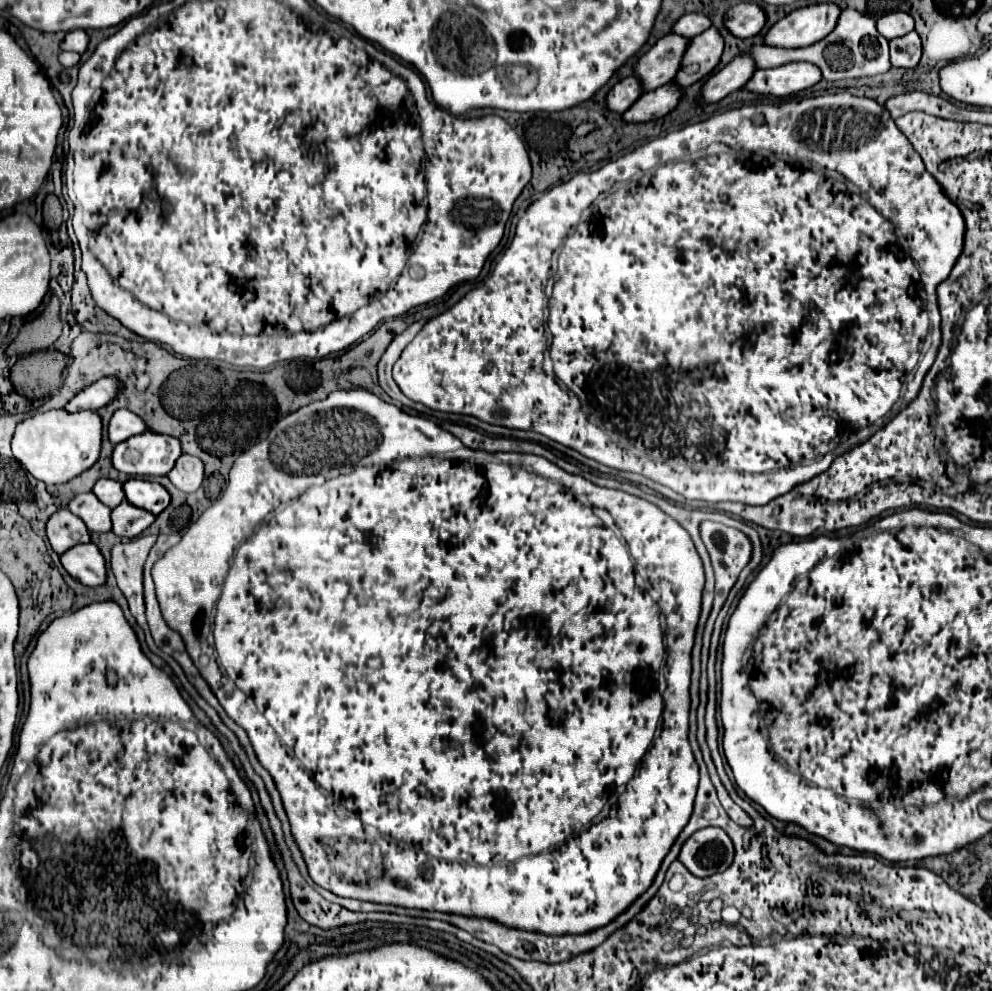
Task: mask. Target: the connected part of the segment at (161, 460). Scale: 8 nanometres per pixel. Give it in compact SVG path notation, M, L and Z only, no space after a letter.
M143 432L115 446L113 466L131 476L165 476L181 454L179 438Z

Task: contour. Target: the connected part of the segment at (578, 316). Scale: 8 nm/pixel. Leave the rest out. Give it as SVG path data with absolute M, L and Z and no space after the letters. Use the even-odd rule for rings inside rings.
M839 92L839 94L827 94L827 96L815 96L815 98L803 98L799 102L783 102L779 106L771 106L771 104L751 104L751 106L741 106L737 110L729 110L725 114L717 114L717 116L711 116L709 120L705 122L699 122L699 124L693 124L693 126L687 126L679 132L671 132L663 138L657 138L641 148L637 148L635 152L615 160L615 162L609 162L607 166L603 166L601 170L597 170L591 173L579 172L575 175L575 178L565 182L565 184L555 185L549 189L549 192L545 196L541 196L539 200L535 200L527 210L525 214L521 216L519 224L517 224L517 232L515 232L515 238L511 242L511 246L507 248L499 257L496 264L494 265L493 271L487 277L487 279L482 283L482 286L467 292L453 308L449 308L447 312L431 318L427 322L427 326L419 332L417 338L413 338L413 342L403 350L401 358L395 362L393 366L393 378L397 382L397 386L401 388L401 392L415 400L415 402L421 402L425 404L427 408L431 410L441 410L441 412L455 412L455 414L469 414L469 416L475 416L483 422L489 422L489 424L497 424L497 426L507 426L507 428L515 428L515 430L533 430L533 432L539 432L567 448L573 448L577 450L579 454L587 456L587 458L593 458L597 462L601 462L603 466L609 466L609 468L615 468L615 470L625 470L625 472L635 472L635 474L641 474L645 478L651 478L653 482L659 482L663 486L669 486L671 490L675 490L677 494L689 498L689 500L705 500L705 502L723 502L723 500L733 500L733 502L745 502L745 504L751 504L751 506L761 506L761 504L767 504L769 500L785 494L789 488L793 488L797 482L803 482L803 480L809 480L816 475L825 472L829 468L829 464L841 456L845 450L865 442L867 438L871 438L873 432L877 432L879 428L885 426L885 422L895 414L895 408L901 410L905 408L919 392L919 386L921 386L921 380L923 376L926 375L930 367L932 366L939 346L942 342L941 335L941 316L937 303L936 288L937 284L941 280L945 280L953 268L953 264L957 262L957 256L961 254L961 244L963 244L963 234L965 234L965 222L963 222L963 216L961 212L957 210L955 204L949 202L949 198L941 192L941 186L937 184L937 180L925 170L923 166L923 160L921 156L913 150L911 142L907 140L907 136L903 136L899 132L899 128L895 126L895 122L891 120L889 112L885 110L885 106L877 104L875 100L871 98L857 98L849 92ZM711 144L725 144L727 150L721 152L721 154L713 154L713 156L707 156L707 158L697 158L695 154ZM613 186L619 186L617 192L613 190ZM561 248L561 254L559 254L559 270L555 274L555 286L553 286L553 294L551 298L547 298L545 294L545 287L547 286L547 281L551 275L551 258L553 258L553 252ZM549 308L549 332L553 334L553 348L551 348L551 358L553 358L553 366L555 366L555 376L547 376L543 372L543 354L547 350L547 334L545 334L545 310ZM561 384L565 384L567 388L571 388L579 398L581 398L581 404L573 404L573 394L569 394ZM577 406L587 414L591 414L591 420L593 416L599 416L599 408L601 408L601 426L595 426L589 422L589 416L577 416Z

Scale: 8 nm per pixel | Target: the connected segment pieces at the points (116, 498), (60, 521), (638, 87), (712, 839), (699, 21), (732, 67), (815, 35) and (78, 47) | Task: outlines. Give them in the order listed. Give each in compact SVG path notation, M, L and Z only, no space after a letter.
M101 478L97 480L97 484L93 486L93 492L95 496L109 508L115 508L119 506L123 500L125 500L125 490L123 490L123 484L117 482L117 480L109 480L109 478Z
M69 510L55 512L49 522L47 522L47 538L51 548L57 554L67 552L69 548L77 544L87 544L91 542L89 530L85 528L85 522L79 516L73 516Z
M629 76L621 80L607 96L607 108L615 112L629 110L643 96L643 84L637 76Z
M703 828L683 844L677 860L693 876L707 878L731 866L733 844L721 828Z
M685 14L675 26L673 26L673 32L675 34L681 34L681 36L697 36L701 32L705 32L707 28L711 28L711 20L705 16L705 14Z
M743 54L737 56L731 64L727 64L721 72L713 74L707 84L703 86L703 100L705 102L717 102L729 92L735 92L737 88L745 86L747 80L755 74L757 64L753 62L753 56Z
M819 2L793 10L769 28L763 44L785 48L803 48L805 44L815 44L833 32L839 16L841 8L833 2Z
M73 30L65 36L65 40L61 42L61 50L67 50L67 52L77 52L77 54L83 54L89 46L89 36L85 30Z

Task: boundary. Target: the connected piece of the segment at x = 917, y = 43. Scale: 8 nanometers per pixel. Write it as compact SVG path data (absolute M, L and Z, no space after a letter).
M913 30L901 38L893 38L891 46L891 64L899 68L915 68L921 60L921 38Z

